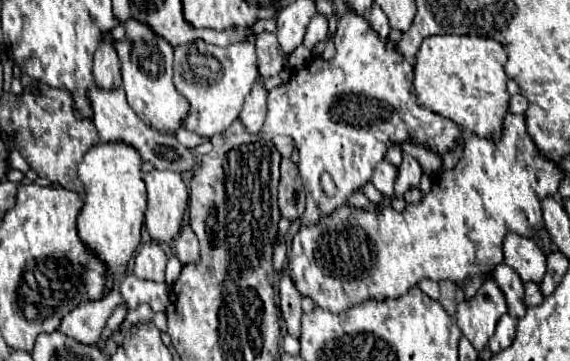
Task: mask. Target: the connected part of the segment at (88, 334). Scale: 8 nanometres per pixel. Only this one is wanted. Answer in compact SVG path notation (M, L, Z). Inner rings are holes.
M113 286L103 299L81 302L65 314L59 330L83 344L95 344L101 338L106 320L119 304L123 304L123 298L119 287Z

